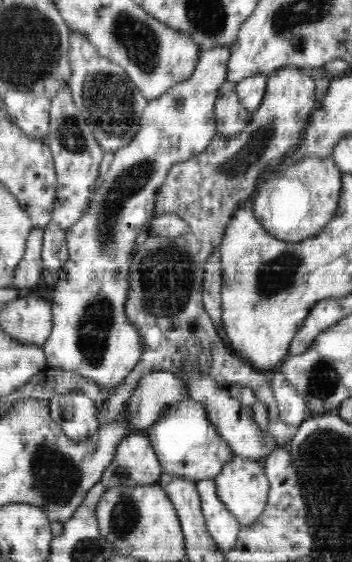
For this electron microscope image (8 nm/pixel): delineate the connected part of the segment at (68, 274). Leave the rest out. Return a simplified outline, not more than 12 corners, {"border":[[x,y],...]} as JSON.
{"border":[[230,47],[149,100],[66,229],[47,366],[111,391],[143,355],[130,263],[169,171],[218,135]]}

